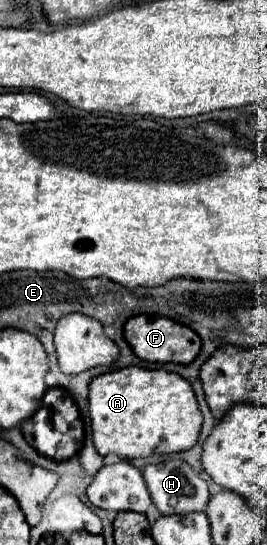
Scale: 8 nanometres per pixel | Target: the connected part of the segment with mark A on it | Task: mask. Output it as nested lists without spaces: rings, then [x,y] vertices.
[[[137,366],[93,378],[89,384],[89,414],[97,452],[101,456],[113,452],[121,460],[185,452],[197,444],[203,424],[195,394],[185,378]]]

